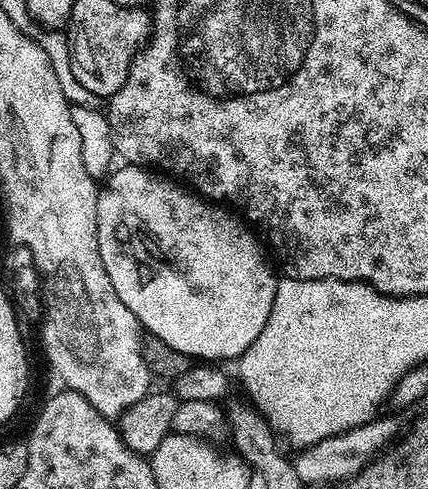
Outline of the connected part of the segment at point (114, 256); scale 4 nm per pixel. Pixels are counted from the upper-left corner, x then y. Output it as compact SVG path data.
M120 165L120 168L116 167L107 176L107 181L108 184L105 187L103 184L102 190L98 194L98 253L102 253L102 265L106 265L106 273L110 273L110 282L114 284L114 293L118 293L118 297L122 297L122 305L126 305L126 309L130 309L130 313L134 313L141 328L151 338L166 341L166 345L170 345L170 349L178 349L178 353L186 353L196 361L239 360L243 351L250 349L250 345L254 345L258 333L262 333L262 325L266 325L266 317L270 317L270 309L274 305L274 293L278 282L277 272L274 270L261 240L254 234L253 228L239 214L185 189L171 178L146 167Z

